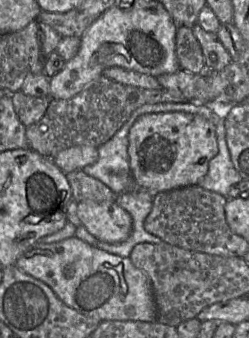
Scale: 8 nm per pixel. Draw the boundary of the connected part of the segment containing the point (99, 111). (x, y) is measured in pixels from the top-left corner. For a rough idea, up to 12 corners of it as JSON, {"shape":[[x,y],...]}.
{"shape":[[102,74],[74,97],[50,100],[26,128],[28,149],[52,158],[98,148],[142,105],[180,92]]}

